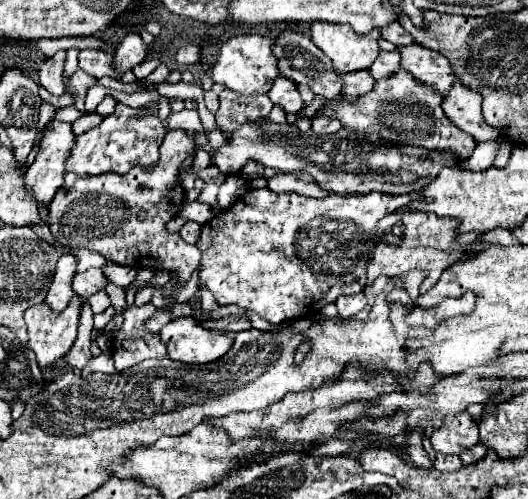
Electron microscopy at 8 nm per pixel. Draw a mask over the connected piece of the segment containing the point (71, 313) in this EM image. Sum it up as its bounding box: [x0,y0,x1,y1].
[24,296,82,368]

